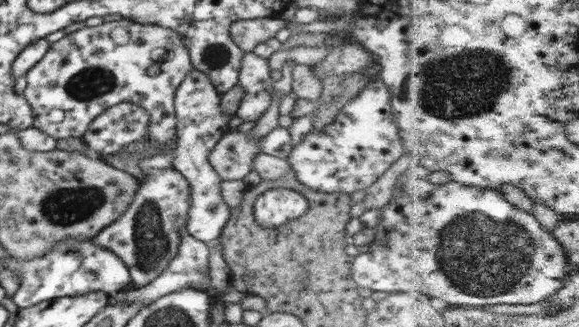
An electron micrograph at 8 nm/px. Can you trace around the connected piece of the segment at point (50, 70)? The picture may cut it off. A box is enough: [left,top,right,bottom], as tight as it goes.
[24,18,193,153]

